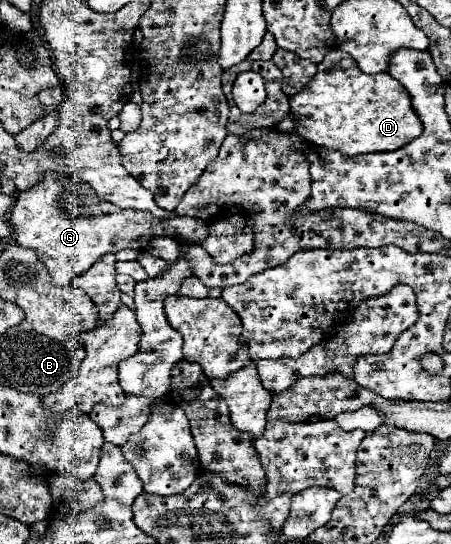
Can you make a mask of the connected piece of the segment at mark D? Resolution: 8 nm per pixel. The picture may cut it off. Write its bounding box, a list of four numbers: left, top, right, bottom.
[289,48,423,156]

